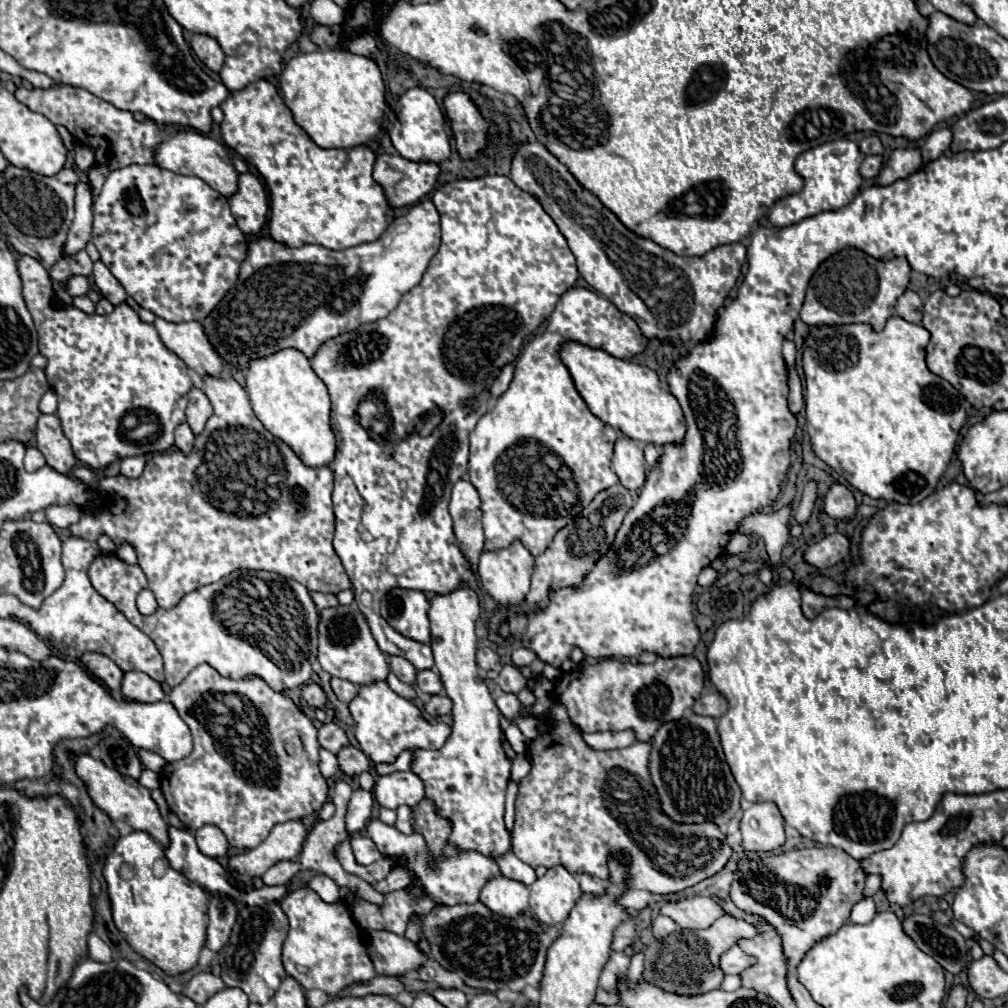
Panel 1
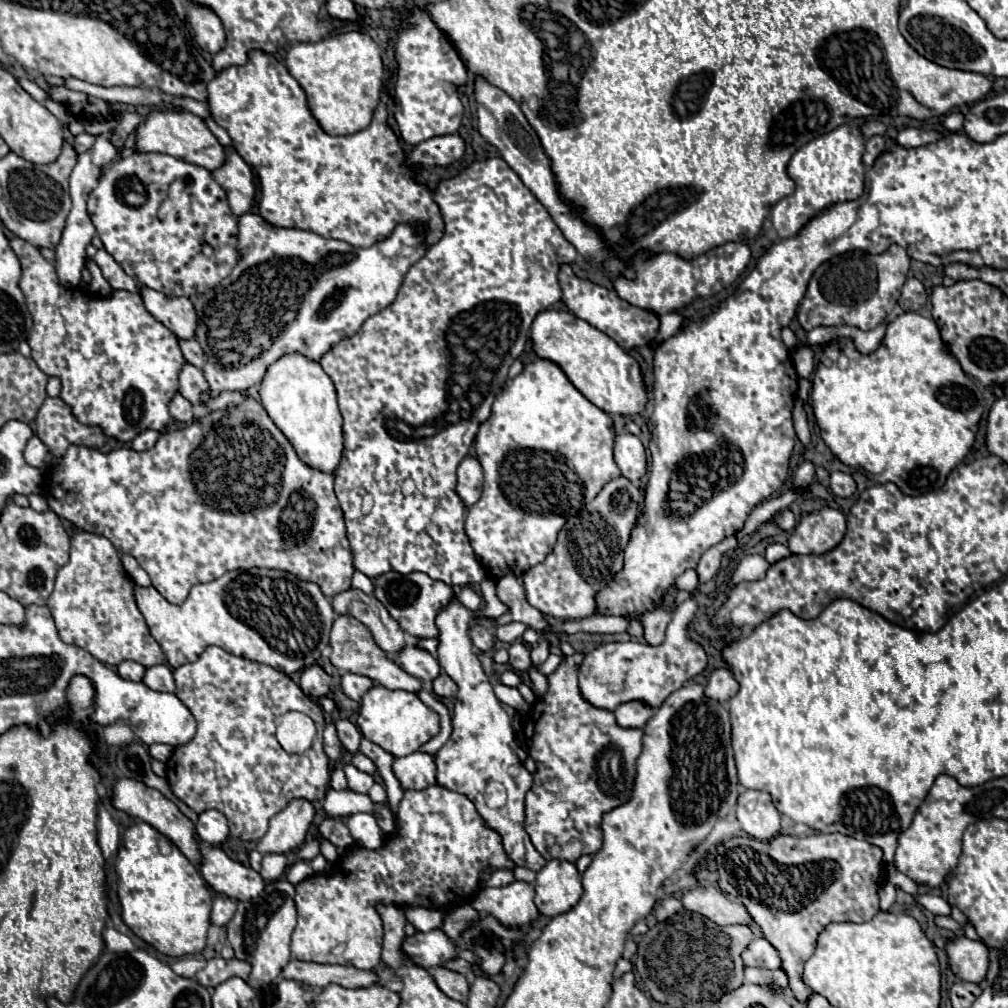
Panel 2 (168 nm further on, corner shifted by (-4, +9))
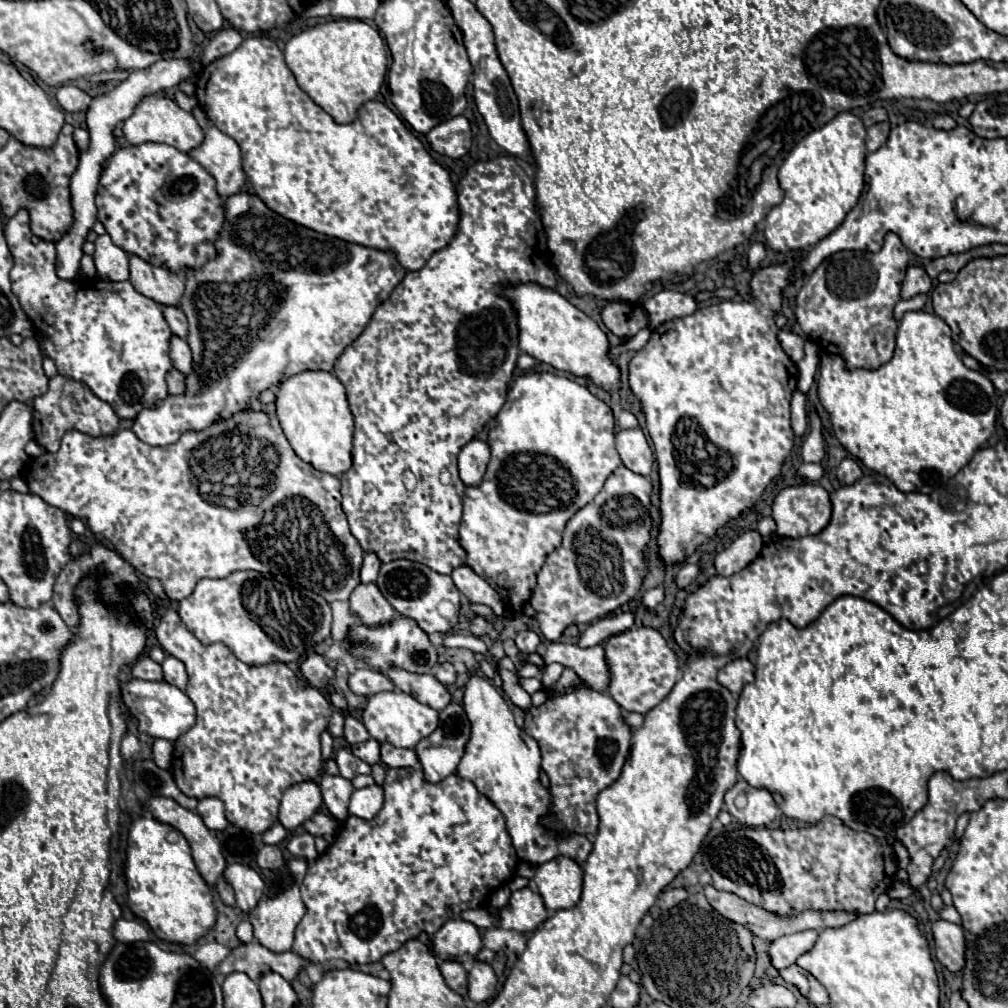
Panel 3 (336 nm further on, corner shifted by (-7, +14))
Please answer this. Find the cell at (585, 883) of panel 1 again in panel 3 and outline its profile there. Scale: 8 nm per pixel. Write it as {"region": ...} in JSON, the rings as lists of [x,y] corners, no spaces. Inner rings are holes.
{"region":[[[471,674],[465,686],[463,708],[467,712],[467,718],[471,720],[471,736],[465,744],[465,754],[457,766],[457,774],[465,780],[471,780],[477,786],[477,790],[501,810],[507,822],[507,830],[513,838],[517,856],[529,864],[545,864],[553,858],[555,852],[583,866],[591,852],[589,838],[579,834],[555,838],[555,834],[547,832],[537,822],[539,816],[543,816],[551,804],[547,788],[543,788],[543,784],[537,778],[541,766],[539,748],[535,742],[527,746],[523,730],[517,728],[513,712],[503,700],[503,696],[489,684],[485,676]]]}

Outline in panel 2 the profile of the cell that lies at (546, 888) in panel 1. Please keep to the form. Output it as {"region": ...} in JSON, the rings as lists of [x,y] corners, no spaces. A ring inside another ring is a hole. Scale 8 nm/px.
{"region":[[[552,859],[538,873],[534,881],[536,907],[542,915],[554,917],[570,911],[582,895],[582,875],[570,861]]]}

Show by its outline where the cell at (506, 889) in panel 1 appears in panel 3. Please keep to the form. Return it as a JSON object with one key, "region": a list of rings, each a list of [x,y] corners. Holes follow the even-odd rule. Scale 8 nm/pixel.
{"region":[[[531,888],[515,890],[507,902],[497,912],[499,926],[505,930],[519,930],[519,932],[533,932],[547,920],[547,910],[539,892]]]}

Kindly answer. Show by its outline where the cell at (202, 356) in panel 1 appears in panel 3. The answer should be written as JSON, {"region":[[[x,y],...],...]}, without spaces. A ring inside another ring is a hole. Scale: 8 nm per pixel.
{"region":[[[129,256],[129,270],[129,282],[139,294],[155,300],[157,304],[175,304],[179,308],[179,300],[183,298],[185,288],[183,274],[173,274],[165,268],[155,268],[137,256]]]}

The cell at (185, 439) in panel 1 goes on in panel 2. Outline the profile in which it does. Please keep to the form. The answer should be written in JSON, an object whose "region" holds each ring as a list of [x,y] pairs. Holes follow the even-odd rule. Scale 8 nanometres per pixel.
{"region":[[[176,393],[172,397],[172,401],[170,401],[170,415],[176,421],[182,421],[182,423],[192,421],[192,417],[194,417],[194,405],[188,399],[184,399],[180,393]]]}

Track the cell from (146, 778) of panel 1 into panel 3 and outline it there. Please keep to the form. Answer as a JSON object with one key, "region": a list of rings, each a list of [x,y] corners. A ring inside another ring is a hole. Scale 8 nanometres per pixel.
{"region":[[[155,740],[153,744],[153,760],[159,764],[159,768],[169,768],[171,766],[171,752],[173,752],[173,742],[169,740]]]}

